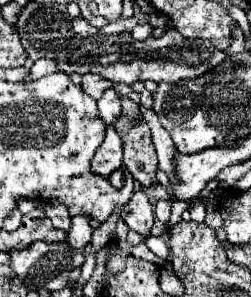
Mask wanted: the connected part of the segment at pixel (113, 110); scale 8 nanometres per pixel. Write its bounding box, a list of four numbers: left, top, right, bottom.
[98,88,122,125]

